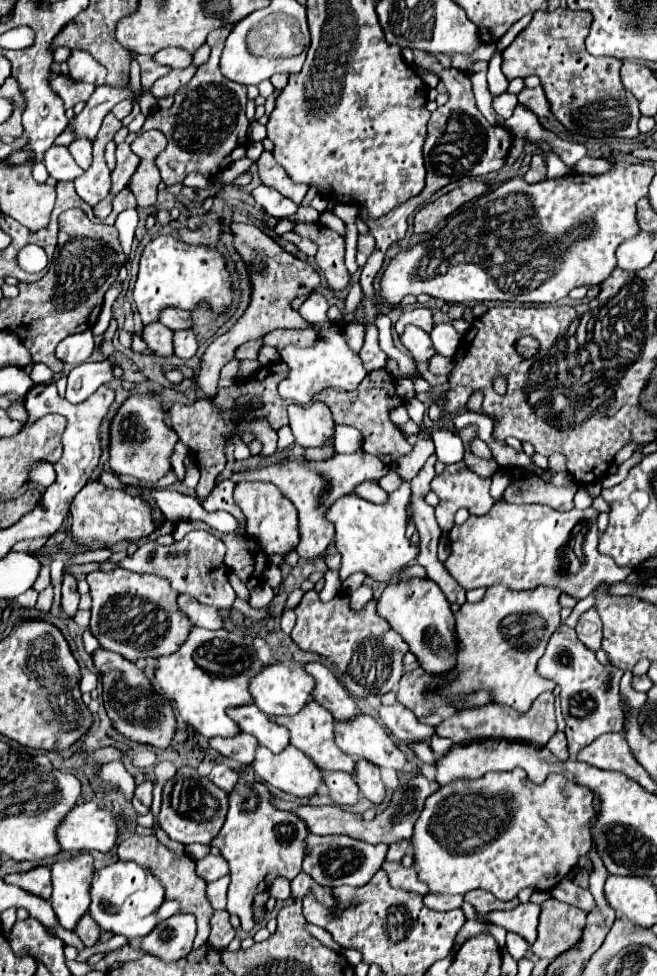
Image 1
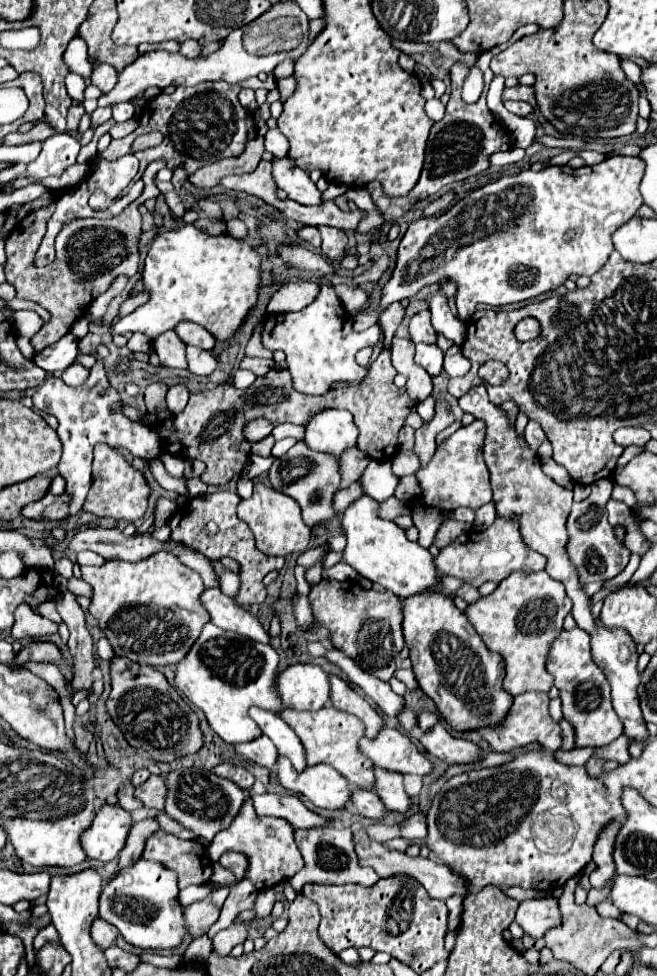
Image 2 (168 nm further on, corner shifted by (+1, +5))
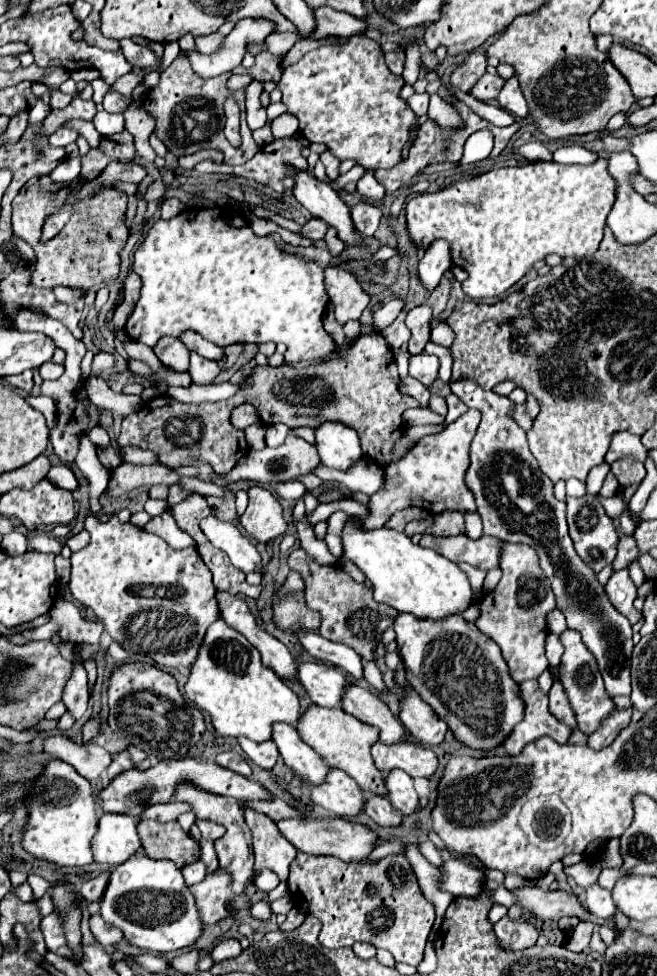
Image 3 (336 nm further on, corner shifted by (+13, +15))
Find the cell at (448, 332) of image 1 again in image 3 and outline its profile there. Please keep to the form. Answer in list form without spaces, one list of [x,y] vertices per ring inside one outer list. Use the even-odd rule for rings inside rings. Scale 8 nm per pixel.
[[[435,240],[419,260],[419,280],[427,292],[433,292],[443,276],[443,272],[451,268],[449,246],[443,240]]]

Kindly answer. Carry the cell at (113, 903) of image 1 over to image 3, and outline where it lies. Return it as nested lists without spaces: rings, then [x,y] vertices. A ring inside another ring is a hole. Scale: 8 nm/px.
[[[137,850],[129,860],[113,868],[109,884],[101,896],[101,916],[119,928],[133,946],[155,954],[173,952],[193,944],[203,930],[195,900],[185,886],[181,870],[169,860],[153,860]]]

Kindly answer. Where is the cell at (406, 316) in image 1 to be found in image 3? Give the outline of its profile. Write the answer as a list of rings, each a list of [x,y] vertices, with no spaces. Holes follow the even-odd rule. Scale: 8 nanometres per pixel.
[[[425,304],[407,312],[405,324],[411,330],[411,340],[409,340],[409,352],[411,354],[419,354],[425,348],[425,344],[429,342],[429,336],[431,336],[431,330],[429,330],[431,316],[433,316],[431,308],[425,306]]]

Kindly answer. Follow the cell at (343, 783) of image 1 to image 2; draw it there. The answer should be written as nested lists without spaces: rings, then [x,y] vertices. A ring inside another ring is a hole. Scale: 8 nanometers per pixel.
[[[355,788],[351,806],[357,808],[355,810],[357,814],[361,814],[365,818],[371,818],[371,820],[383,820],[385,814],[387,814],[387,808],[381,802],[381,798],[375,792],[367,792],[367,790],[357,790]]]

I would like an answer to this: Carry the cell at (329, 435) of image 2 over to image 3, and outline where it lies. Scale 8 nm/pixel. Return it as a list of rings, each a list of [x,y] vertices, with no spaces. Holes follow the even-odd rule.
[[[323,422],[317,426],[315,448],[321,462],[337,470],[347,470],[353,462],[363,458],[357,432],[341,422]]]

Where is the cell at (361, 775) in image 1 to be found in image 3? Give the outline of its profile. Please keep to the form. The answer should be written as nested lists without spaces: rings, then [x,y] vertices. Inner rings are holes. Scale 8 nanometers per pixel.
[[[401,770],[387,772],[385,788],[389,792],[387,798],[393,804],[393,808],[401,810],[403,814],[411,814],[419,808],[419,798],[413,788],[413,780],[405,772],[401,772]]]

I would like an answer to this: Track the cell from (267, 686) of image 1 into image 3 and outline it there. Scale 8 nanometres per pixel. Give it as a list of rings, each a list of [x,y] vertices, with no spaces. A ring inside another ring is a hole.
[[[301,662],[297,678],[307,696],[317,706],[341,706],[341,694],[351,678],[345,678],[341,670],[323,662]]]

